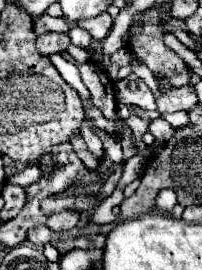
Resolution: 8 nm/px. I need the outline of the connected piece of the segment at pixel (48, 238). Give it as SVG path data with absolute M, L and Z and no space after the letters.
M45 226L33 228L33 232L29 232L29 236L27 236L27 242L37 244L37 246L43 246L43 244L53 244L55 246L59 240L61 240L61 236L57 232L51 232Z

